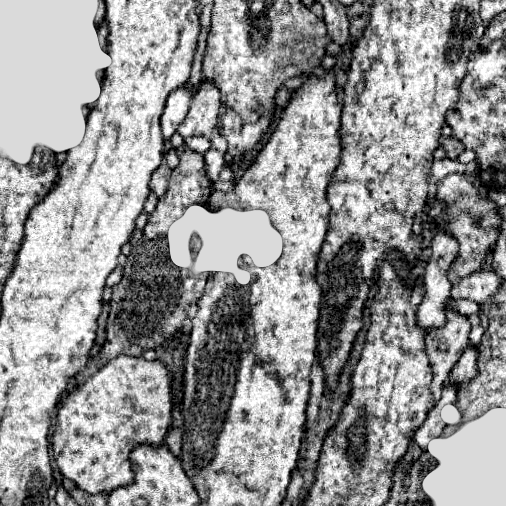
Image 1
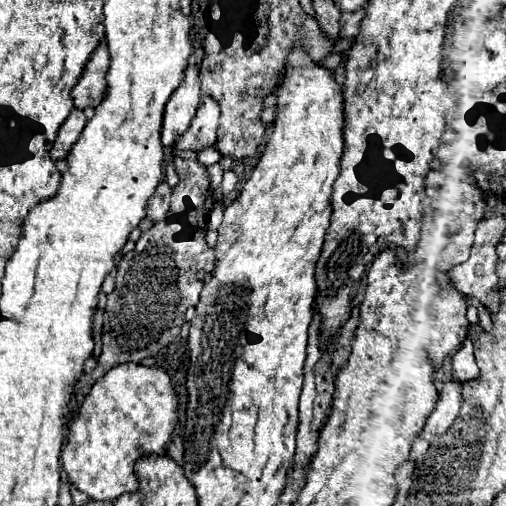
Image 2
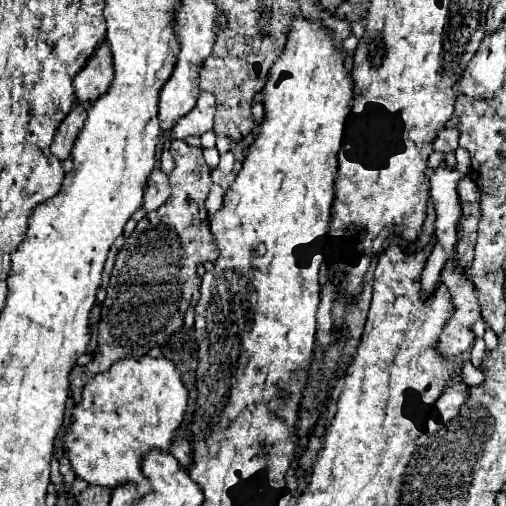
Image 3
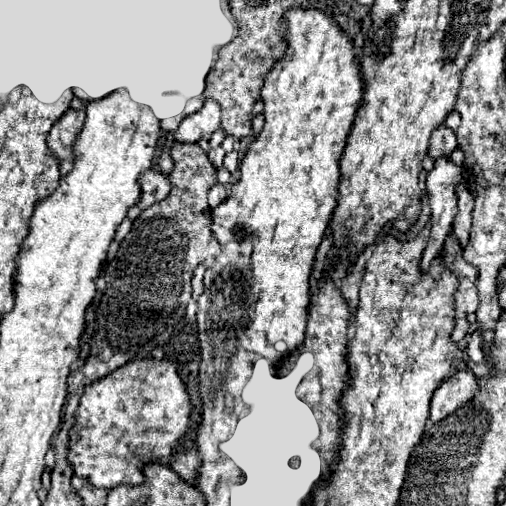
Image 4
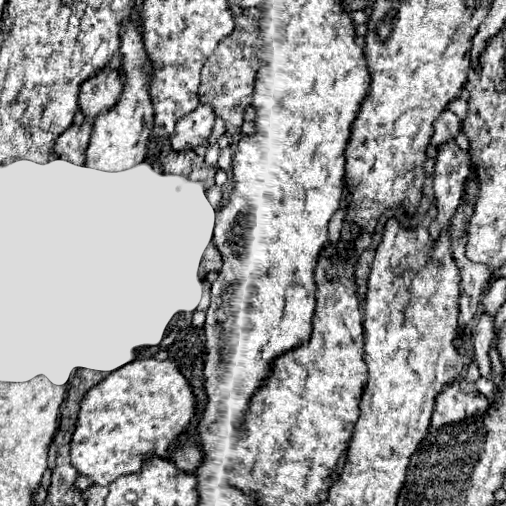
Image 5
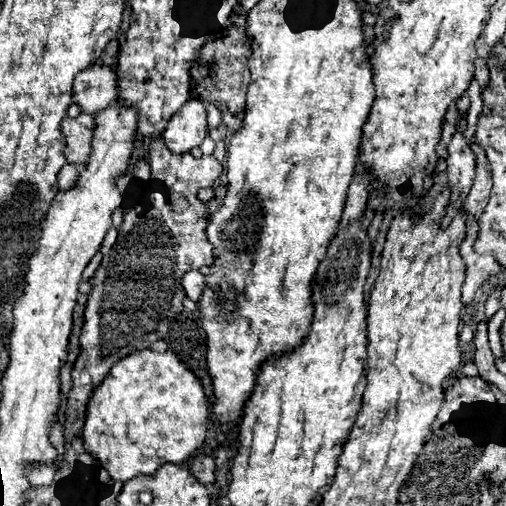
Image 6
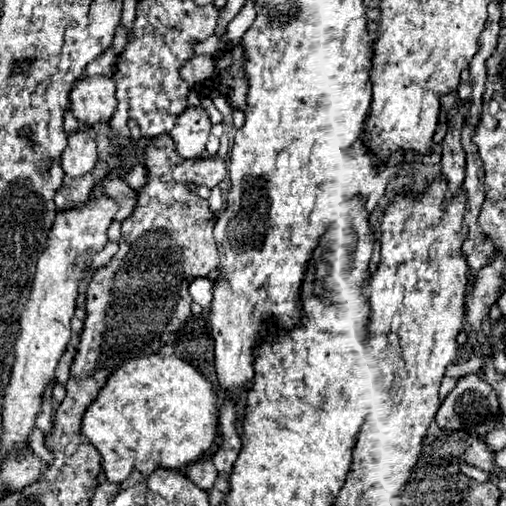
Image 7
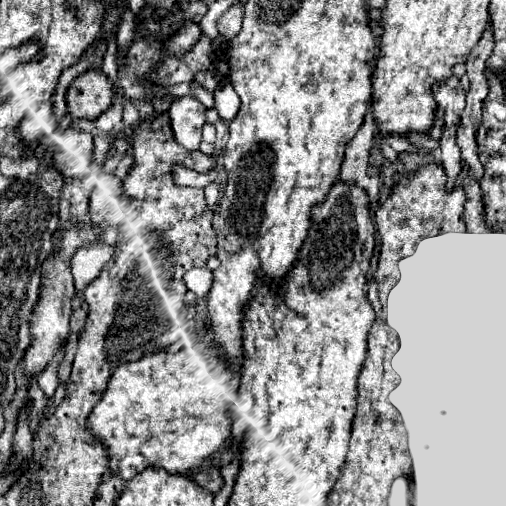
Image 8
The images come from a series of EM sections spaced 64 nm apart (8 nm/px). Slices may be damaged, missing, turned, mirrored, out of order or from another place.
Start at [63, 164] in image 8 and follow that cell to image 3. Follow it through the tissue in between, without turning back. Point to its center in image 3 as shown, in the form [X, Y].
[66, 136]

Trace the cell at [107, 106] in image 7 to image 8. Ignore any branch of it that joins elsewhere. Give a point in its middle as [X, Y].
[91, 94]

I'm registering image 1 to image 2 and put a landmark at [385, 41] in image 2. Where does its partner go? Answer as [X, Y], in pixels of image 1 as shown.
[389, 33]

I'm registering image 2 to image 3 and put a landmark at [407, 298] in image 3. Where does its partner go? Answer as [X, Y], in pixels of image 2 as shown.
[400, 296]

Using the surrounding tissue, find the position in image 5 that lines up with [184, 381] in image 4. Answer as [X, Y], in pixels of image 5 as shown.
[183, 381]

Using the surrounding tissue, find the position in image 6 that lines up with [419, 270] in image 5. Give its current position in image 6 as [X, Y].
[422, 271]

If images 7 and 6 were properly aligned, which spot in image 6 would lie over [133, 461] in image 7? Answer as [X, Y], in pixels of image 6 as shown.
[138, 457]

